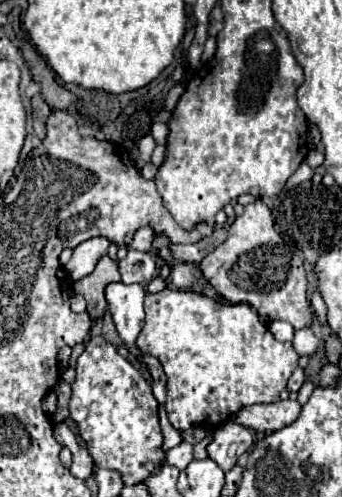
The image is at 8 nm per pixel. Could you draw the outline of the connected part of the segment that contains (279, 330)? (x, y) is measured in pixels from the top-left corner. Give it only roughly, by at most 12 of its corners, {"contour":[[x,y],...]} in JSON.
{"contour":[[285,321],[269,325],[273,337],[291,341],[295,329]]}

